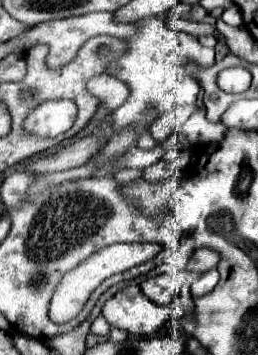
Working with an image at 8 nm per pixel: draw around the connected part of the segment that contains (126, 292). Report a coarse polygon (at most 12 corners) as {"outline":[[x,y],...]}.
{"outline":[[136,284],[116,292],[102,316],[140,338],[172,320]]}

